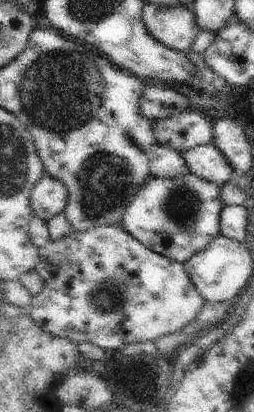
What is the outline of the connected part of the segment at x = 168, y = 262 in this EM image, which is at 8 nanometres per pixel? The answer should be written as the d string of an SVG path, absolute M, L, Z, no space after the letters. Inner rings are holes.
M118 224L88 231L75 230L60 241L51 240L41 249L37 270L46 285L44 291L34 297L32 318L52 335L74 340L80 345L90 342L110 353L181 332L204 311L208 302L185 263L155 252Z

